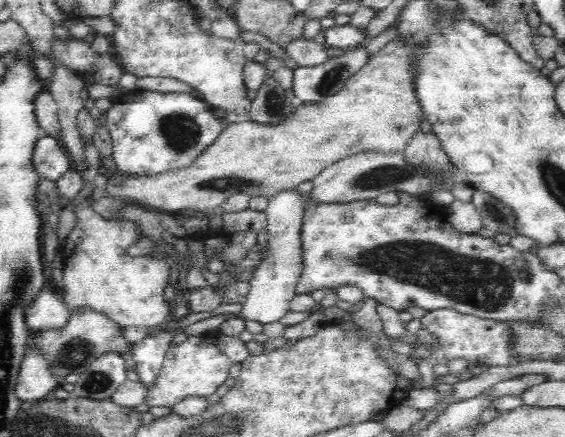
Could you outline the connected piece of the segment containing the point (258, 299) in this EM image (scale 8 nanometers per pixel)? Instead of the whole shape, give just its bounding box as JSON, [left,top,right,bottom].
[238,188,304,325]

